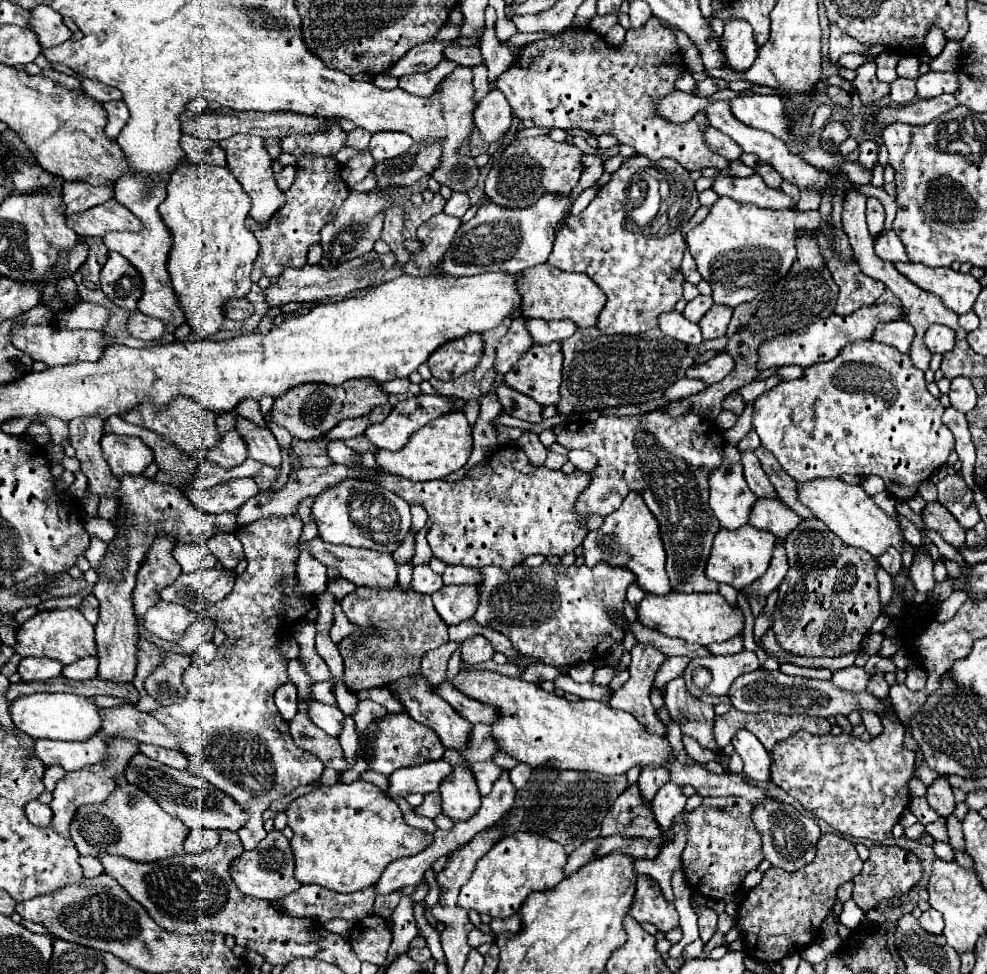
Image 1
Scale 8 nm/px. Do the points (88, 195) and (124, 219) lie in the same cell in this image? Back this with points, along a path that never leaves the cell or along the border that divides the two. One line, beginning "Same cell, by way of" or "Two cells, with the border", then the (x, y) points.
Two cells, with the border (65, 215), (82, 213), (84, 210), (99, 206), (114, 197)

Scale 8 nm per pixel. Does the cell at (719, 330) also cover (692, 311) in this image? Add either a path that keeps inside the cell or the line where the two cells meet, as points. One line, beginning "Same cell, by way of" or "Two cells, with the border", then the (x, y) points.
Two cells, with the border (697, 323), (700, 322), (702, 316), (704, 316), (704, 314), (706, 314), (706, 312), (710, 310), (710, 308), (712, 308), (712, 306), (715, 303)

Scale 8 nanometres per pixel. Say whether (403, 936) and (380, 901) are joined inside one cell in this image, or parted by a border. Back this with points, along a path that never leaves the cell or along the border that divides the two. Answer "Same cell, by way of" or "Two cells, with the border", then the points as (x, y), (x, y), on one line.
Two cells, with the border (387, 922), (392, 917), (392, 914), (394, 913), (396, 906), (398, 906), (398, 904), (400, 903), (400, 898), (403, 897)

